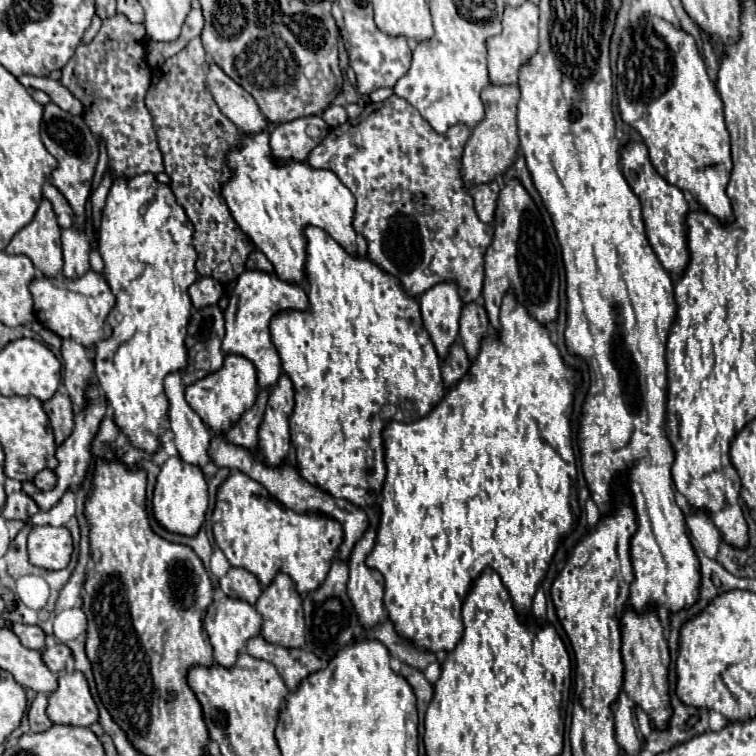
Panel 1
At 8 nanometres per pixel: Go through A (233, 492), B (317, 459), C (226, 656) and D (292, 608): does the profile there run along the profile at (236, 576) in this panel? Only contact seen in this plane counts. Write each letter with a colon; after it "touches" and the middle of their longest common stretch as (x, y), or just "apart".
A: touches (249, 573)
B: apart
C: touches (241, 599)
D: touches (259, 596)

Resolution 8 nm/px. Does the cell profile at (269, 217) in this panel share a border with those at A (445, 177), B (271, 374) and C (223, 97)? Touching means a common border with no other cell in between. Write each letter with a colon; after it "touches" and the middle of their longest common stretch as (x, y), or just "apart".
A: touches (353, 197)
B: touches (288, 283)
C: touches (255, 132)

